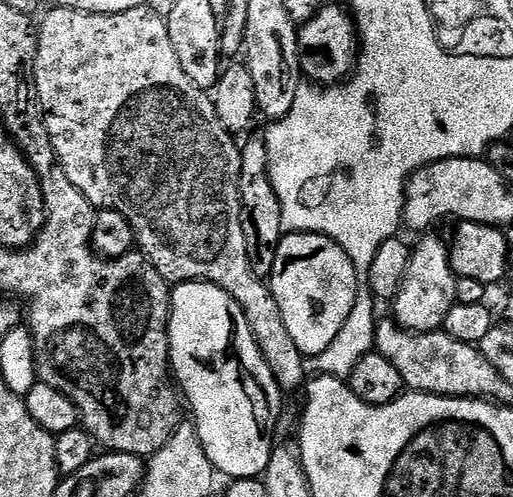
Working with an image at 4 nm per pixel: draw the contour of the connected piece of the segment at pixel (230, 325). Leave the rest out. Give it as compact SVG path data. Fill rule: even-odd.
M179 283L170 292L169 333L170 369L189 410L190 407L194 410L192 422L198 429L208 461L215 472L222 474L223 471L231 480L259 478L266 470L266 460L270 458L275 442L274 426L282 411L284 392L268 361L264 361L244 309L240 309L237 301L214 283Z

